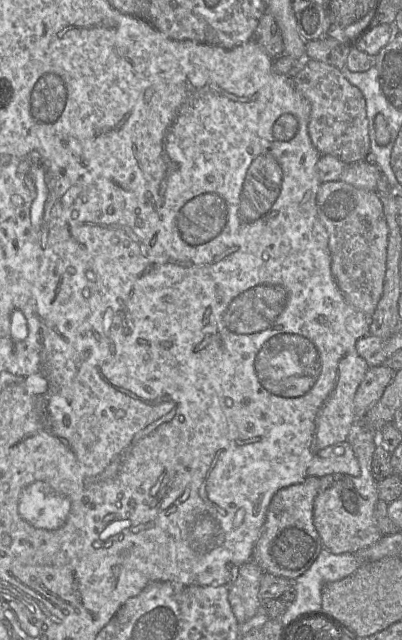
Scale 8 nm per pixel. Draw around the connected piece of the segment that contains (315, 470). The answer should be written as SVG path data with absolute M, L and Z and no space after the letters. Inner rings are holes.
M349 440L320 450L307 468L307 476L321 478L330 474L360 475L359 463Z

